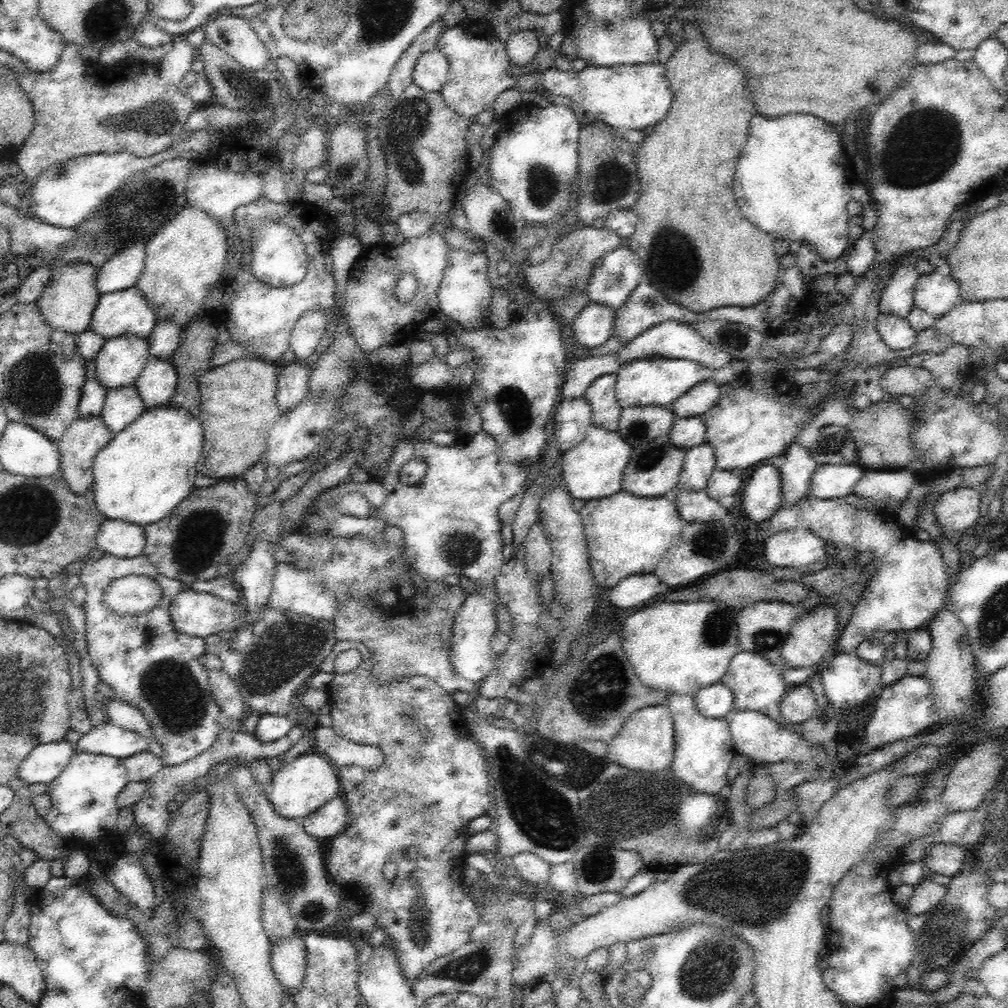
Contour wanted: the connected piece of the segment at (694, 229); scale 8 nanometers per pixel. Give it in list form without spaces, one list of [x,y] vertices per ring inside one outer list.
[[[704,38],[698,40],[689,40],[686,44],[681,44],[665,63],[665,73],[673,92],[673,100],[668,114],[646,131],[643,142],[638,145],[635,163],[638,166],[638,178],[640,181],[640,196],[633,204],[632,209],[637,216],[636,232],[626,238],[628,248],[634,250],[640,258],[640,264],[643,268],[644,280],[668,296],[668,300],[682,304],[684,308],[688,308],[690,312],[708,312],[720,307],[741,306],[747,307],[758,304],[776,288],[777,276],[779,274],[779,256],[774,252],[772,243],[775,238],[768,232],[760,232],[756,226],[752,226],[742,214],[740,207],[736,204],[734,192],[732,192],[732,176],[736,170],[736,164],[740,155],[743,153],[744,144],[746,144],[746,134],[750,128],[750,120],[756,114],[754,104],[750,102],[748,94],[746,94],[746,74],[744,70],[734,64],[732,60],[728,60],[726,56],[720,56],[716,52],[712,52],[708,48],[708,42]]]

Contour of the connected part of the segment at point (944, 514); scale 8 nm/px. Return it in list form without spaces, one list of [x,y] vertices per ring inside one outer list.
[[[962,486],[950,490],[935,500],[932,515],[942,528],[961,533],[978,521],[982,495],[979,487]]]

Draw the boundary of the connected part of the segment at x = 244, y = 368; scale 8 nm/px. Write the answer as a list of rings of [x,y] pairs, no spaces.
[[[244,356],[197,379],[202,394],[198,420],[204,428],[204,452],[198,470],[204,476],[214,476],[218,480],[242,477],[264,456],[266,432],[281,415],[276,406],[278,378],[279,370],[274,363],[258,356]]]

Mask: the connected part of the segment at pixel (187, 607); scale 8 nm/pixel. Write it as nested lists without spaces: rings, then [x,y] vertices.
[[[191,588],[182,590],[176,595],[170,604],[169,611],[172,624],[178,632],[205,639],[210,634],[228,635],[233,632],[241,624],[242,616],[238,614],[238,609],[243,610],[242,603],[230,603],[213,592],[197,592]]]

